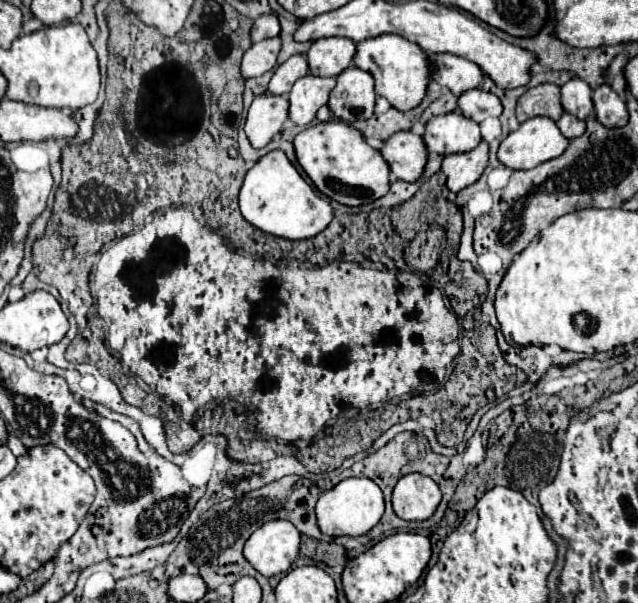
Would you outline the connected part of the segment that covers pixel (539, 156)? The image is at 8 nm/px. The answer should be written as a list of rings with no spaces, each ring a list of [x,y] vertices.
[[[534,117],[524,121],[500,143],[498,159],[510,169],[532,169],[560,157],[568,145],[570,139],[558,131],[556,121]]]

